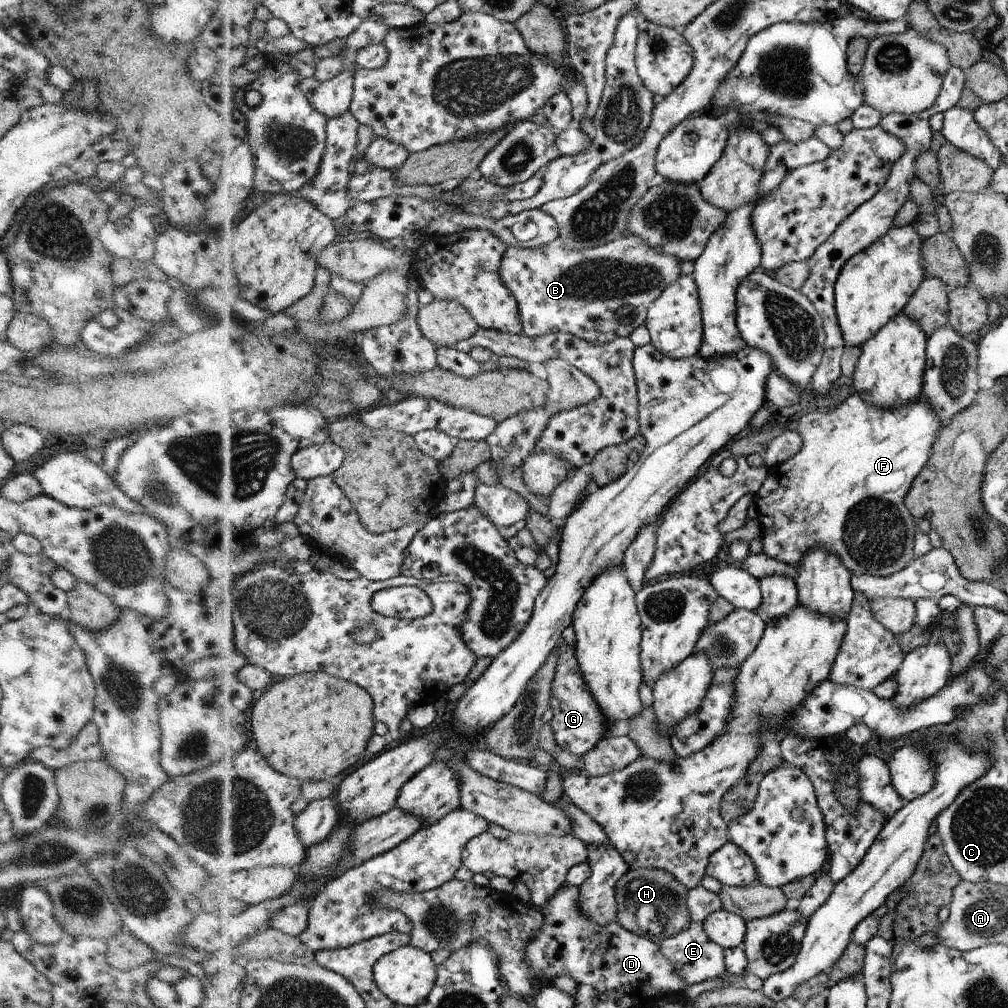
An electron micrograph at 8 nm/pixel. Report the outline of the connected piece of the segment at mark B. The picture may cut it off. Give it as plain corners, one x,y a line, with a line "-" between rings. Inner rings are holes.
632,234
588,250
570,250
558,238
538,248
509,246
501,258
500,277
517,299
526,336
562,332
605,345
617,337
629,337
634,329
645,324
653,302
681,277
680,264
681,259
674,258
674,254
666,254

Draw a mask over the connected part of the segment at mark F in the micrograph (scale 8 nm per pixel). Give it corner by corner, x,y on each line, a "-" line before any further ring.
854,392
845,399
837,407
826,410
814,410
806,414
797,421
796,431
802,436
802,448
796,456
792,456
788,460
776,465
773,469
769,469
768,476
764,484
761,486
757,499
754,503
760,514
761,536
759,541
762,543
760,552
764,552
766,556
792,564
795,566
800,560
804,559
806,554
810,552
810,548
826,548
832,554
837,554
838,558
845,563
847,567
856,575
869,574
870,576
887,577
892,574
900,573
906,566
912,565
912,542
914,542
914,520
908,512
909,507
905,502
905,498
909,494
909,490
913,486
918,474
925,468
929,462
929,458
933,454
933,445
936,444
937,438
944,428
945,420
938,418
937,411
934,406
930,406
930,402
924,402
924,398
920,397
918,402
912,402
910,406
900,406
894,410
880,410
874,408
872,404
866,404
861,392

